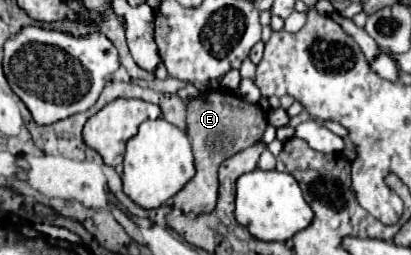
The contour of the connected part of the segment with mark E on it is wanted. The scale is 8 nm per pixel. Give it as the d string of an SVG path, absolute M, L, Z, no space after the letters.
M206 91L186 101L186 123L188 123L186 133L192 139L196 175L192 177L192 181L188 181L188 185L184 185L180 193L176 193L172 205L176 209L182 209L184 213L212 213L218 199L220 163L260 141L268 121L264 111L256 103L250 103L226 91Z

